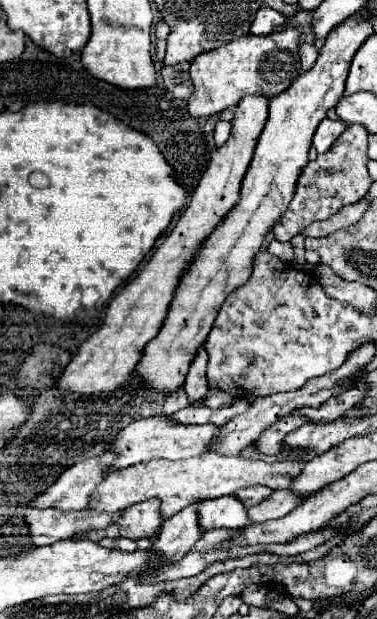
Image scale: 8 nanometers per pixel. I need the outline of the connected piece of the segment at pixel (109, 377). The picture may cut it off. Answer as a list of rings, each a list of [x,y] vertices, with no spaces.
[[[247,96],[243,98],[243,102],[239,102],[235,118],[231,120],[233,126],[231,138],[227,140],[225,146],[217,148],[215,158],[211,158],[207,172],[199,180],[195,194],[189,206],[181,212],[181,218],[175,224],[173,232],[157,248],[157,252],[137,274],[137,278],[131,280],[111,300],[99,330],[85,344],[81,344],[79,352],[71,358],[71,362],[67,364],[67,368],[63,370],[57,382],[57,388],[61,392],[105,394],[105,392],[115,392],[129,382],[135,364],[141,358],[143,346],[153,338],[153,334],[157,334],[159,324],[163,324],[163,318],[167,316],[167,306],[171,304],[171,290],[175,290],[175,282],[179,282],[179,270],[187,266],[187,258],[195,254],[199,242],[203,242],[203,238],[211,234],[213,226],[217,226],[225,218],[225,214],[237,204],[241,180],[249,168],[257,138],[267,122],[267,116],[269,116],[267,98]]]

